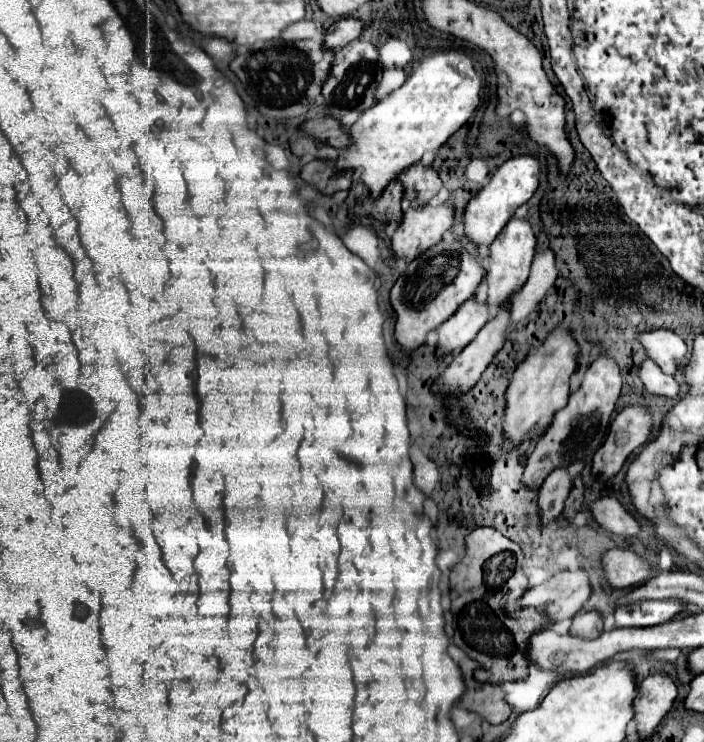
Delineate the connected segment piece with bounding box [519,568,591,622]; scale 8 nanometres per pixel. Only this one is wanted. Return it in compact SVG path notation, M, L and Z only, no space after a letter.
M583 568L571 570L571 572L559 572L555 574L549 582L535 586L535 592L545 596L525 596L519 600L521 606L537 606L547 616L551 616L555 622L573 618L583 604L591 598L591 582L589 582L589 572Z

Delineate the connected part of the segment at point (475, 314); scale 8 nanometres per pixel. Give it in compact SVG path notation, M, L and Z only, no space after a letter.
M471 296L467 302L463 302L463 306L459 306L459 310L437 330L437 354L443 356L463 350L489 322L491 310L493 308L479 296Z

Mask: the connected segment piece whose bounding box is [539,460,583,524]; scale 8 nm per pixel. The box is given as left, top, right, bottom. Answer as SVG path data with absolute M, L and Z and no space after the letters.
M575 460L569 466L555 468L555 472L551 472L545 478L539 490L539 508L543 512L545 524L563 512L565 500L573 486L573 478L579 476L581 472L583 472L583 460Z

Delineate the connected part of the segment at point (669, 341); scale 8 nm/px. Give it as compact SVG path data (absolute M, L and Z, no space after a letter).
M653 330L641 334L641 344L647 350L647 356L661 366L665 374L677 374L685 366L687 346L681 336L673 330Z

